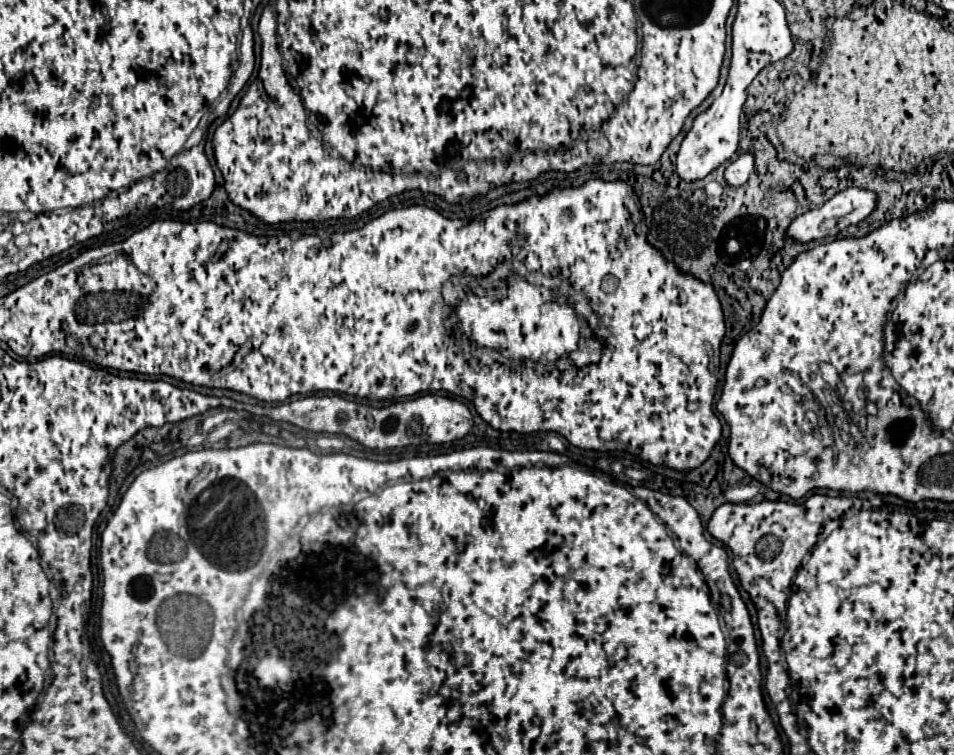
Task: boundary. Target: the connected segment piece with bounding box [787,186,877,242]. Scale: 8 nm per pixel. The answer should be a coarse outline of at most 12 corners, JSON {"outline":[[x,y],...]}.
{"outline":[[853,186],[797,216],[787,234],[821,240],[877,208],[873,190]]}

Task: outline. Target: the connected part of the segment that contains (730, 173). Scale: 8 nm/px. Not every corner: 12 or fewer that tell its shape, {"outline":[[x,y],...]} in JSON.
{"outline":[[753,152],[739,154],[725,170],[731,186],[749,180],[755,168]]}

